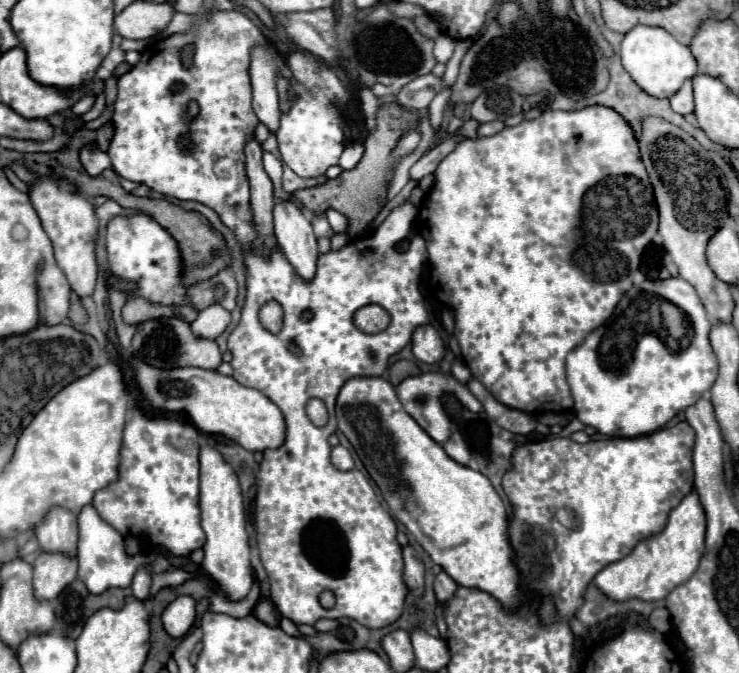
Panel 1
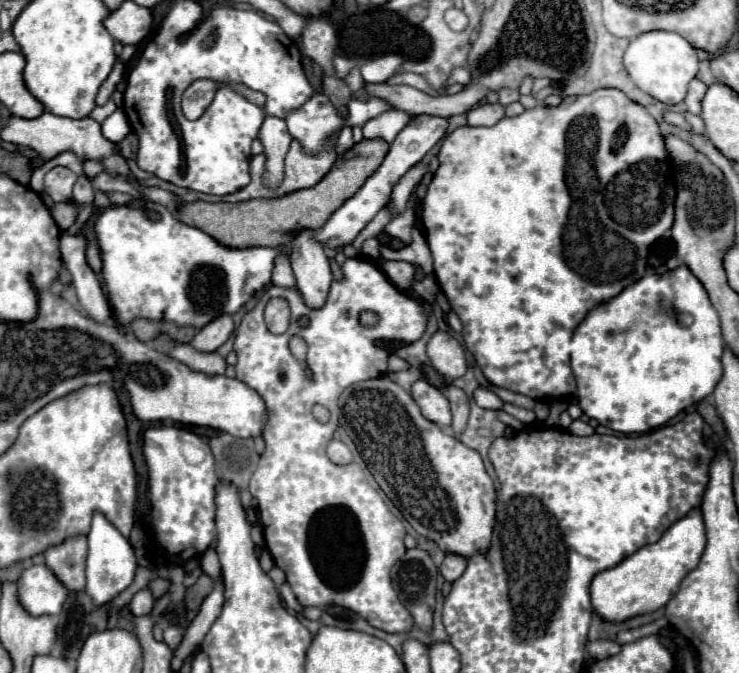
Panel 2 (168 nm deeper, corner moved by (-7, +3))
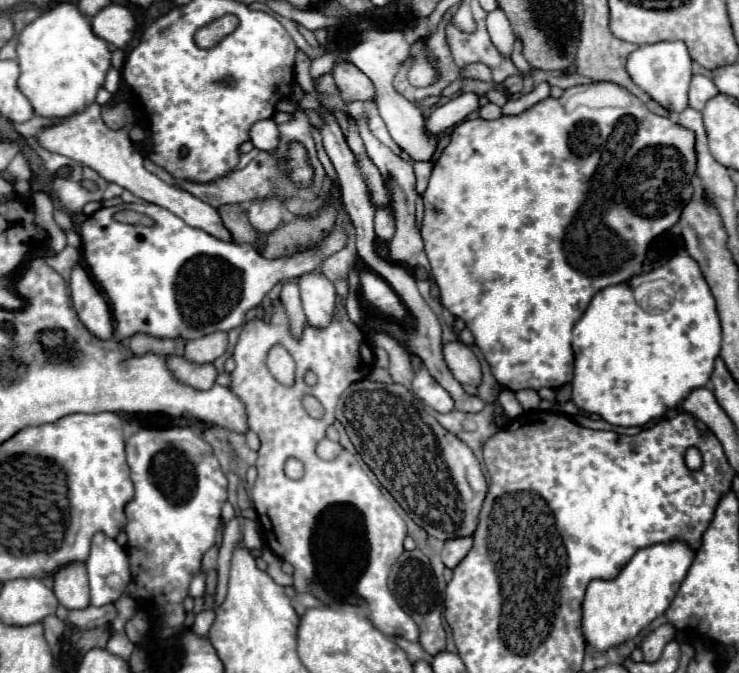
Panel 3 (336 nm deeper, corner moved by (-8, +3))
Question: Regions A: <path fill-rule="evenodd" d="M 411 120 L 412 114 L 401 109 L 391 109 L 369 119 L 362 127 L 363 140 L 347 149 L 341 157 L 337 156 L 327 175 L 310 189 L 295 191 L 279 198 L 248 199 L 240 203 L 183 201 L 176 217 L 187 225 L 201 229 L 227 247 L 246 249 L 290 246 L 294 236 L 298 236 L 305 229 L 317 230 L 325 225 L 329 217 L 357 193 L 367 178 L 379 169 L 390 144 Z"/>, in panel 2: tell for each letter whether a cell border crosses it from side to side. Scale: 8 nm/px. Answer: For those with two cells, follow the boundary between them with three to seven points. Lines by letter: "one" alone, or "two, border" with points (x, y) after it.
A: two, border (363, 138), (382, 137), (390, 143)

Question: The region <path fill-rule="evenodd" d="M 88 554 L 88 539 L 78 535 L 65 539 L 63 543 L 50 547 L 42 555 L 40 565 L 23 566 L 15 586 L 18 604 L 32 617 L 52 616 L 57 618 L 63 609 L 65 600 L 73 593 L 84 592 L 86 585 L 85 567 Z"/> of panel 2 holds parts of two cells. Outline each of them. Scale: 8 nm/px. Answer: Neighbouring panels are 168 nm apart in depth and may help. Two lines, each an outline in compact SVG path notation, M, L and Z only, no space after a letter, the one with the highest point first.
M78 535L47 549L42 555L42 563L47 564L54 577L57 577L70 595L85 591L87 554L88 539Z
M39 563L29 569L23 566L16 582L15 595L18 604L30 616L57 618L69 594L47 564Z

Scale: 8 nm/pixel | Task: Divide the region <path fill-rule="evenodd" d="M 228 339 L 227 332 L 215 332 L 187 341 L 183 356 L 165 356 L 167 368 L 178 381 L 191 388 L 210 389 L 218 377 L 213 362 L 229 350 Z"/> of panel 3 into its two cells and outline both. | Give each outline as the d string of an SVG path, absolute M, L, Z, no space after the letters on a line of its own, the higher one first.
M215 332L187 341L183 356L195 364L213 363L229 350L228 339L227 332Z
M180 355L165 356L165 361L174 377L191 388L210 389L218 377L218 371L213 363L195 364Z

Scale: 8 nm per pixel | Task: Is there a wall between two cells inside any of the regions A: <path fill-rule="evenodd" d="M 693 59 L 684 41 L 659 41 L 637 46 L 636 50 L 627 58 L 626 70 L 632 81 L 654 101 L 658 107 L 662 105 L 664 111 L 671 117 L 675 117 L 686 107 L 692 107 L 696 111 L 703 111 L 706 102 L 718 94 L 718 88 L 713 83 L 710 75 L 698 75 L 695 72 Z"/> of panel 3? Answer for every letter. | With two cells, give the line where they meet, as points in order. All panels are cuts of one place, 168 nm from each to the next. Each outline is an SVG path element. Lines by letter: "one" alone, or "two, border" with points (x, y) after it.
A: two, border (694, 71), (688, 88), (689, 105)

